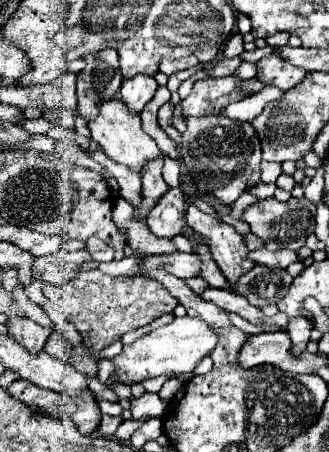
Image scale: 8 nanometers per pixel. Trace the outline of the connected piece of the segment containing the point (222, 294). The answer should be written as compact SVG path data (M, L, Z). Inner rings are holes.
M205 287L203 291L199 291L199 297L203 297L205 301L215 303L217 307L221 307L221 309L225 309L225 311L229 311L229 313L237 313L237 315L241 315L243 319L247 319L247 321L251 321L251 323L255 323L255 325L265 327L267 331L277 331L275 325L263 325L263 323L259 323L257 317L263 317L263 313L261 313L257 307L253 307L251 303L247 303L245 297L241 297L241 295L237 295L237 293L231 293L229 289Z

